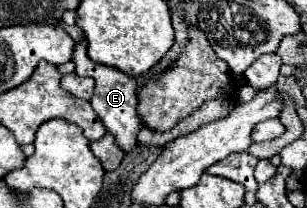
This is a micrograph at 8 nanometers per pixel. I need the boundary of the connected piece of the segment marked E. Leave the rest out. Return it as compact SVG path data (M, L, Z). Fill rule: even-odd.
M84 36L76 44L72 60L76 64L76 74L78 76L90 76L90 78L96 80L96 88L94 88L94 96L92 96L90 104L96 110L96 114L100 116L100 120L106 126L106 130L114 132L114 138L118 140L118 146L124 152L130 152L130 148L134 148L134 144L138 144L136 134L140 130L140 120L138 120L138 114L136 114L136 106L138 106L138 98L136 98L138 80L132 78L132 76L126 76L124 72L120 72L116 68L108 68L108 66L92 62L88 58L88 54L86 54L86 38Z

